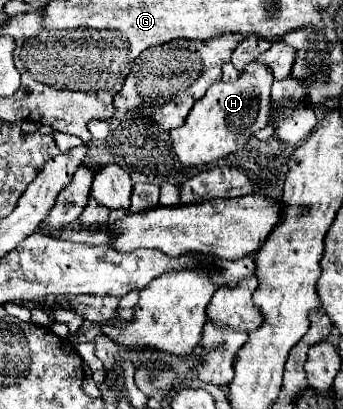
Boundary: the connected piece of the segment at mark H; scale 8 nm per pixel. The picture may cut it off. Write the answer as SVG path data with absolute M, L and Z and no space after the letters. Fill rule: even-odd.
M251 61L235 83L217 81L211 85L207 93L193 105L185 123L177 129L171 129L171 141L179 161L183 165L201 165L219 161L229 153L243 149L253 133L269 123L271 83L271 69L259 61Z

